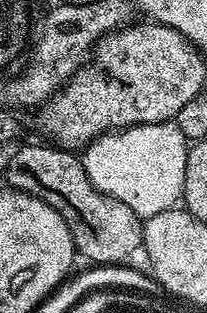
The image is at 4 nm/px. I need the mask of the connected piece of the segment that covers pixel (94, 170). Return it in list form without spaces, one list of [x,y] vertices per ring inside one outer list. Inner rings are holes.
[[[177,123],[138,124],[134,128],[111,130],[94,137],[85,145],[80,159],[95,188],[124,202],[124,206],[128,206],[139,218],[145,218],[160,214],[166,208],[173,208],[181,201],[187,151],[186,135],[178,129]]]

